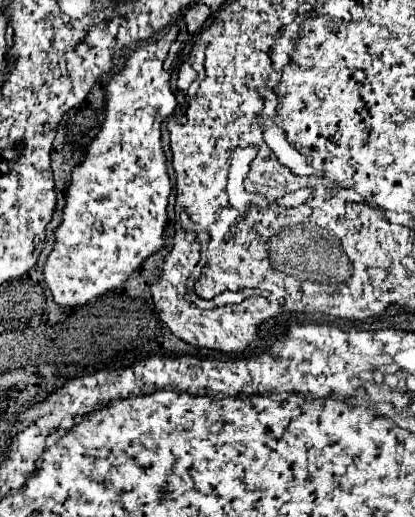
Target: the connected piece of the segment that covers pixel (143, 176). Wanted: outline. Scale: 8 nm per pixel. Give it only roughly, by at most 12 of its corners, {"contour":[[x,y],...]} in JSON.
{"contour":[[169,42],[107,84],[43,278],[59,306],[165,246]]}

